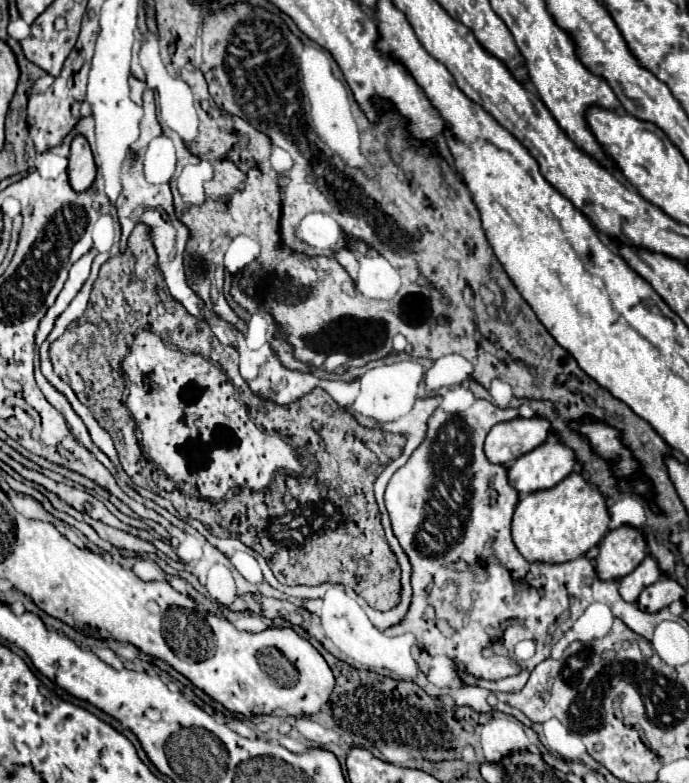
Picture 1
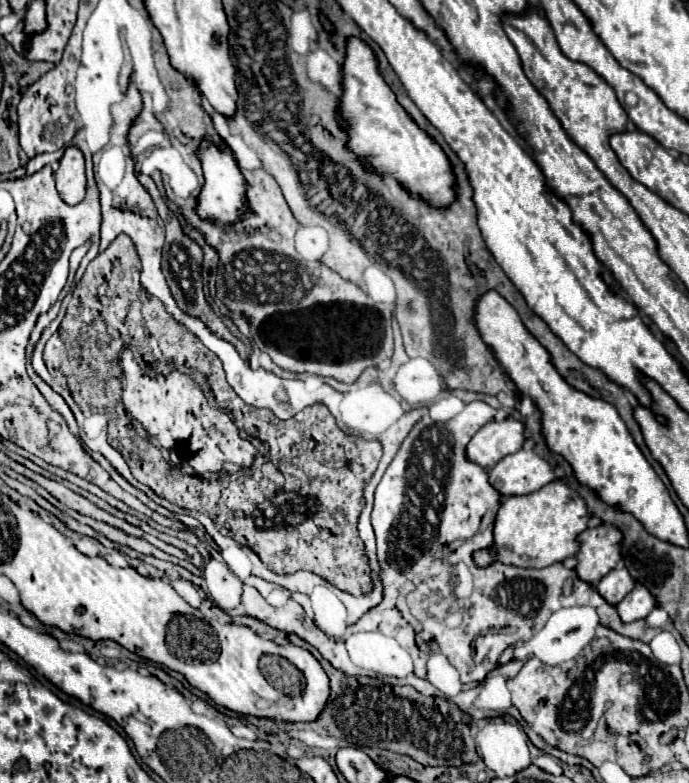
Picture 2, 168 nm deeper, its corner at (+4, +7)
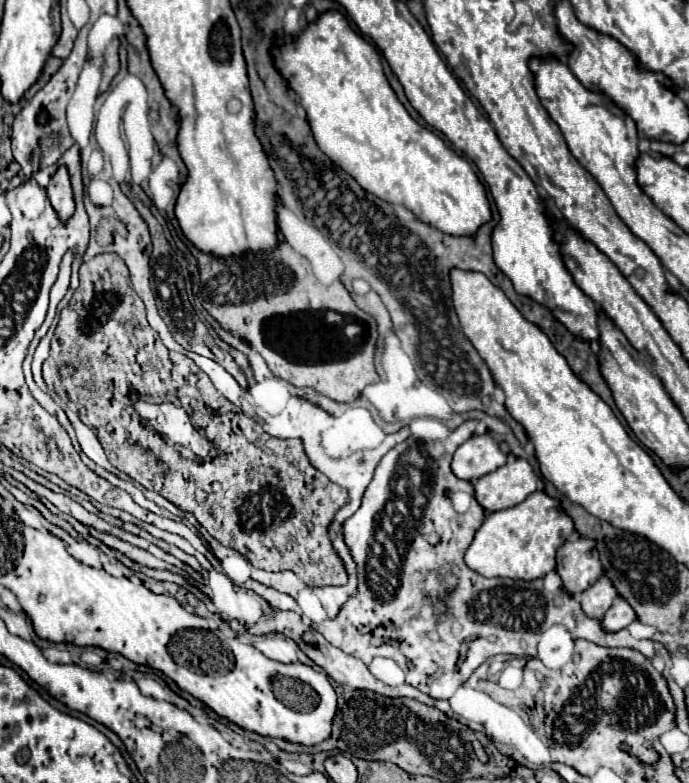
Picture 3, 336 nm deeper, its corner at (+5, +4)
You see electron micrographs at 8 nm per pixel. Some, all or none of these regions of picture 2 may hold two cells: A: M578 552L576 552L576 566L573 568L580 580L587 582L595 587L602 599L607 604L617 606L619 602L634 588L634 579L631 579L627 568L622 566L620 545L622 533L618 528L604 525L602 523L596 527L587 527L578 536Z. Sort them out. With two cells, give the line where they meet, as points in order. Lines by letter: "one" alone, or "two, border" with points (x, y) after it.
A: two, border (621, 564), (619, 563), (610, 569), (594, 586)

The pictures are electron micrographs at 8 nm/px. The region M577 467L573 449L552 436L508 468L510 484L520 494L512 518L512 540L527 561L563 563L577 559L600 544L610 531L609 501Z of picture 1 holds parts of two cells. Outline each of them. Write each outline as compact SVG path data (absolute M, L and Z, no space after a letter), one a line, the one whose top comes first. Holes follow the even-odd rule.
M550 437L516 459L508 468L510 484L520 495L551 489L577 470L576 455L557 437Z
M576 470L552 487L520 495L512 518L512 540L527 561L563 563L586 555L610 531L606 496Z

